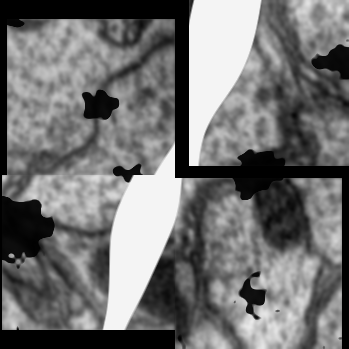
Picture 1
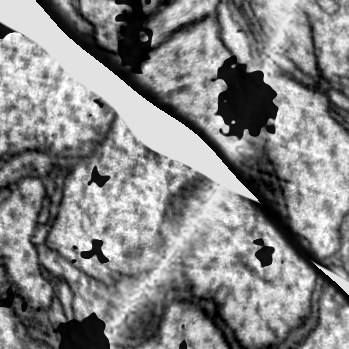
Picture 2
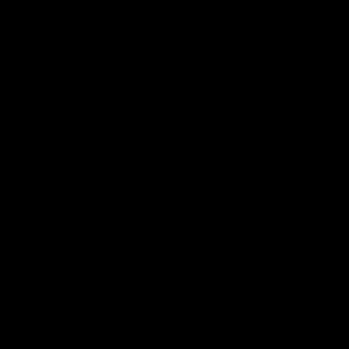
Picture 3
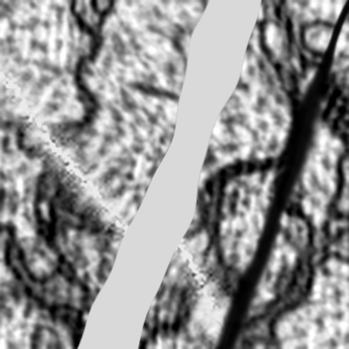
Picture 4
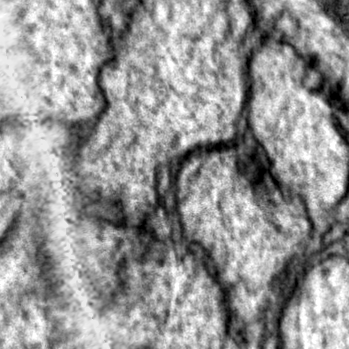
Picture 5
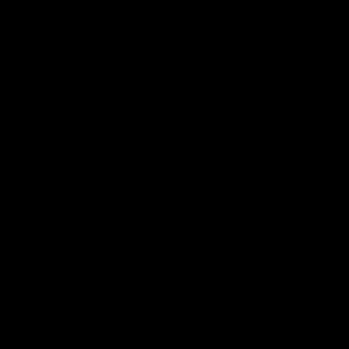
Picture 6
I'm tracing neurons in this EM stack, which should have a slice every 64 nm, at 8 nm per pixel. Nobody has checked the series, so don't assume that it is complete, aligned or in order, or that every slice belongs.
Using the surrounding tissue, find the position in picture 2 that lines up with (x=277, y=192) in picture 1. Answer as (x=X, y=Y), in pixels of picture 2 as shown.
(x=257, y=172)

